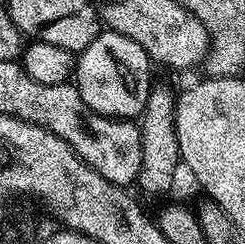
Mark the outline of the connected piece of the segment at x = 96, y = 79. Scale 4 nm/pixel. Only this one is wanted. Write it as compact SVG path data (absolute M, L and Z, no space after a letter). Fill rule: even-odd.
M103 30L83 52L78 53L73 83L91 112L117 120L134 121L142 117L153 87L151 68L153 61L147 57L145 50L141 50L141 46L137 46L137 42L133 42L133 38Z

